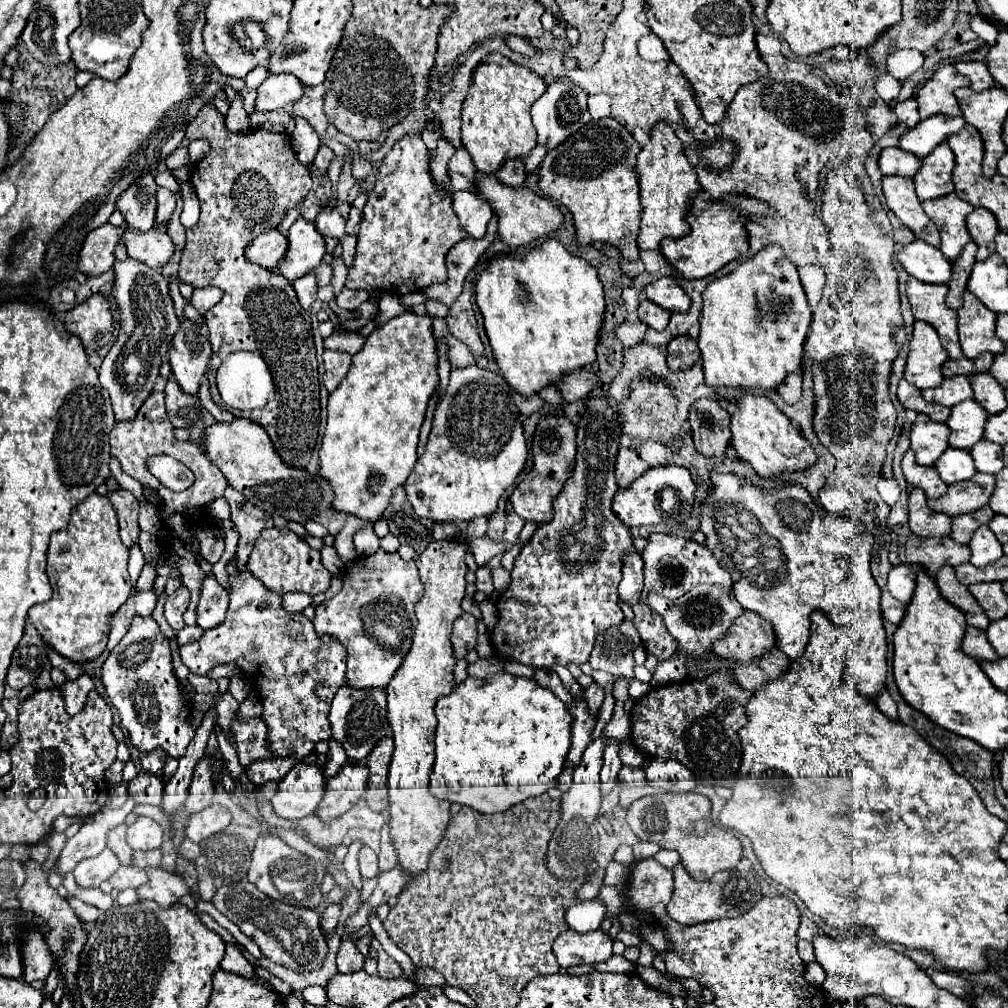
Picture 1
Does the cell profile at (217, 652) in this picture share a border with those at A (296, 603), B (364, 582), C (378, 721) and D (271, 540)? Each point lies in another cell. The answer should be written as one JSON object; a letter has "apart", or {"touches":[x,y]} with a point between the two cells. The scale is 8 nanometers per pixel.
{"A":{"touches":[285,609]},"B":{"touches":[340,645]},"C":{"touches":[329,710]},"D":{"touches":[262,582]}}

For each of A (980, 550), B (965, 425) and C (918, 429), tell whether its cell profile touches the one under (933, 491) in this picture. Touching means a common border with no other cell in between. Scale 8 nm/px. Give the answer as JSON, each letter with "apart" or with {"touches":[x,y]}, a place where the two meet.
{"A":"apart","B":"apart","C":{"touches":[918,462]}}

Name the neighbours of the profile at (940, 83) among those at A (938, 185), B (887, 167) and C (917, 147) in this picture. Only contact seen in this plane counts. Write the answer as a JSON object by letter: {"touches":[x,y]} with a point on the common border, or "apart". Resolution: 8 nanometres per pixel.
{"A":"apart","B":"apart","C":{"touches":[941,114]}}

